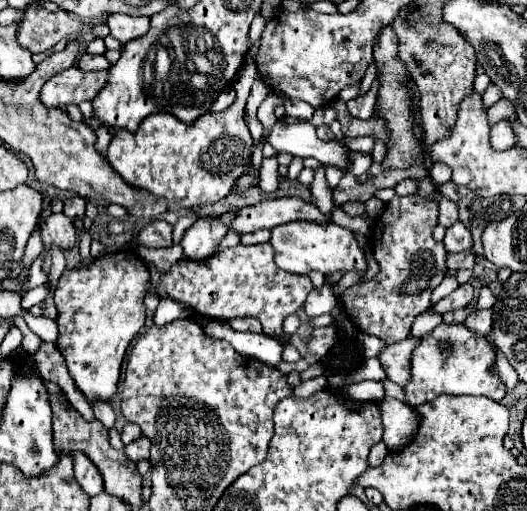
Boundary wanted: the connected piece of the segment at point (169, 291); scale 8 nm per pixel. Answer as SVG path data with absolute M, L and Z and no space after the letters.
M269 243L229 247L203 261L183 257L165 273L149 263L147 293L155 293L159 299L169 297L177 303L183 303L207 319L229 321L235 317L257 317L263 325L263 333L277 337L283 335L285 315L301 309L311 289L313 283L307 275L285 273L275 265L273 247Z

